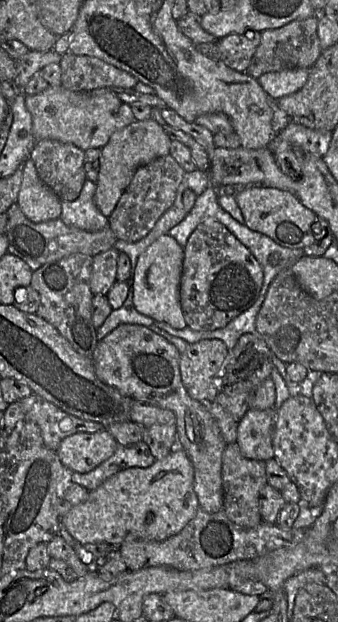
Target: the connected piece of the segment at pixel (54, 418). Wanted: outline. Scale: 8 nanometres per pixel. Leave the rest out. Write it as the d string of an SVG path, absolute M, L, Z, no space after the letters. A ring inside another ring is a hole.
M35 394L21 399L20 402L25 413L24 420L38 425L44 445L53 451L59 448L64 438L72 434L95 433L104 429L102 424L72 416Z

